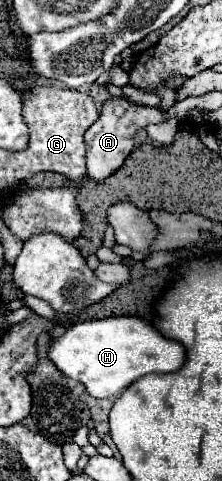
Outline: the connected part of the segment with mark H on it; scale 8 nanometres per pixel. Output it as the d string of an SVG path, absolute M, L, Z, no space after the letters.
M108 317L72 325L62 337L52 339L48 357L66 377L80 381L92 397L106 399L120 395L148 373L176 373L186 363L186 349L140 317Z

